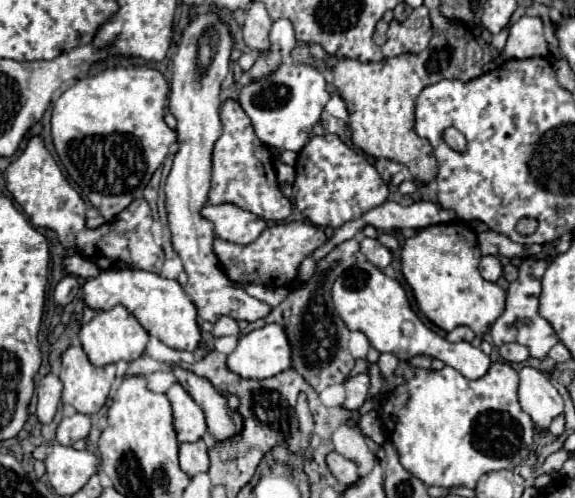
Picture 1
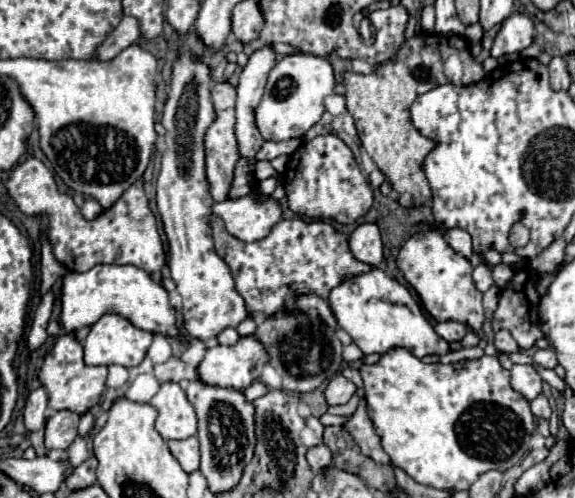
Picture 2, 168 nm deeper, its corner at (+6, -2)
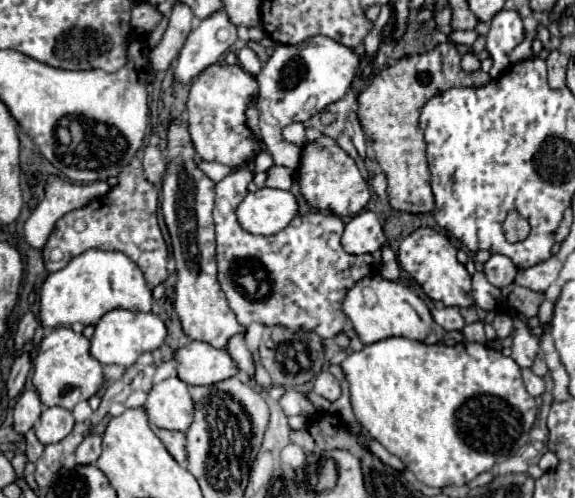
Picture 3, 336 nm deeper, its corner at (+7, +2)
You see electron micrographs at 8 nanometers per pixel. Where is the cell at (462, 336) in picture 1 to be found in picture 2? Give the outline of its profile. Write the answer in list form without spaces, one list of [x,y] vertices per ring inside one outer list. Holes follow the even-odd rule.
[[[447,320],[447,322],[439,322],[435,326],[435,332],[443,336],[447,342],[453,342],[453,340],[463,340],[463,336],[467,334],[467,326],[463,322]]]

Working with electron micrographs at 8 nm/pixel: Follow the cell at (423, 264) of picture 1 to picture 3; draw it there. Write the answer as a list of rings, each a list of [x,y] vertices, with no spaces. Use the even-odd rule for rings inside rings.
[[[418,228],[402,240],[398,250],[398,262],[422,286],[430,300],[442,302],[444,306],[474,308],[472,276],[468,274],[466,266],[458,262],[456,252],[458,248],[446,234],[440,234],[434,228]]]

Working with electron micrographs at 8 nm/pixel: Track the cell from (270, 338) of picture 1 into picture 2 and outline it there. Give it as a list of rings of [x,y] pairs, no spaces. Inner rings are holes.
[[[251,336],[251,338],[241,338],[235,346],[211,346],[207,348],[203,362],[197,366],[199,380],[209,384],[209,386],[221,386],[221,388],[235,388],[235,390],[245,390],[251,382],[255,382],[261,376],[261,368],[267,362],[267,352],[261,346],[261,342]]]

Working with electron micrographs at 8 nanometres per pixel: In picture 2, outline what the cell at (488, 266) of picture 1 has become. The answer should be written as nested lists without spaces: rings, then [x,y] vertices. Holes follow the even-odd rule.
[[[479,264],[475,270],[473,270],[473,282],[477,286],[479,292],[487,292],[491,286],[493,286],[493,278],[491,278],[491,268],[487,264]]]

